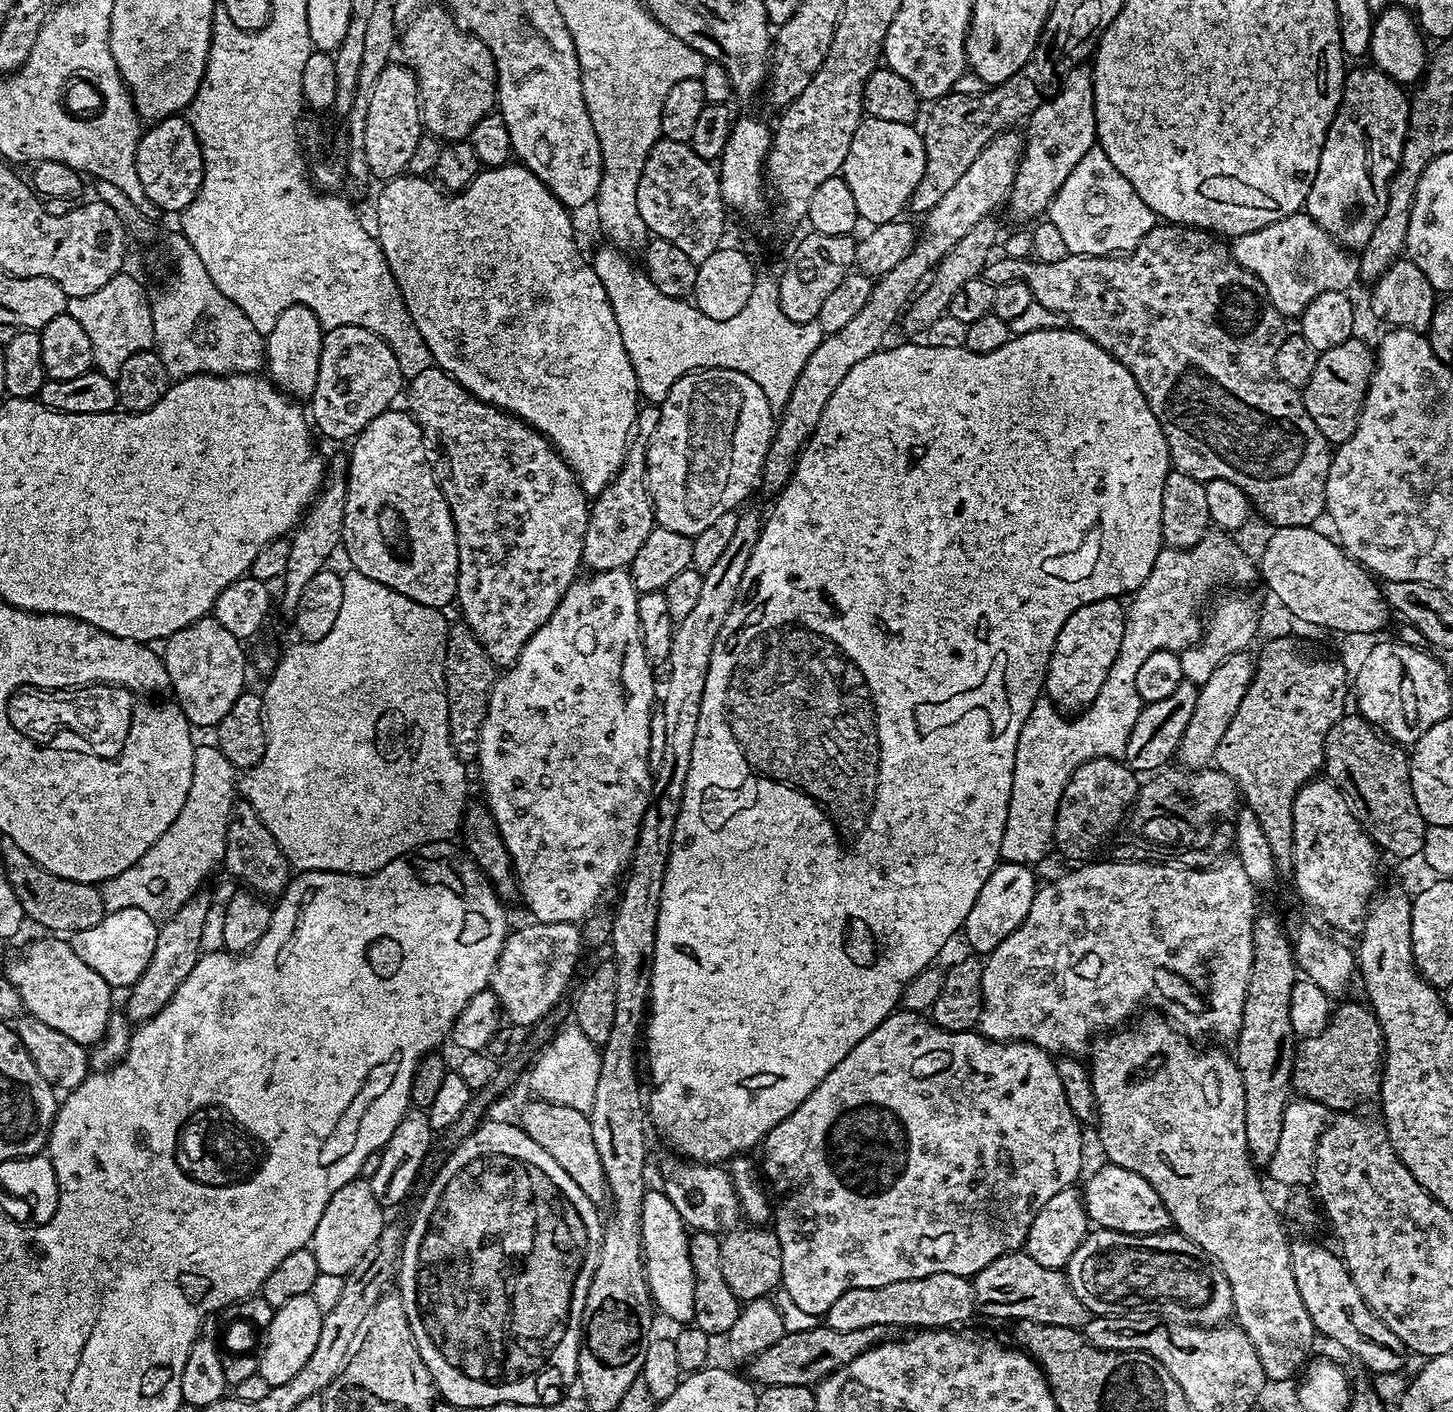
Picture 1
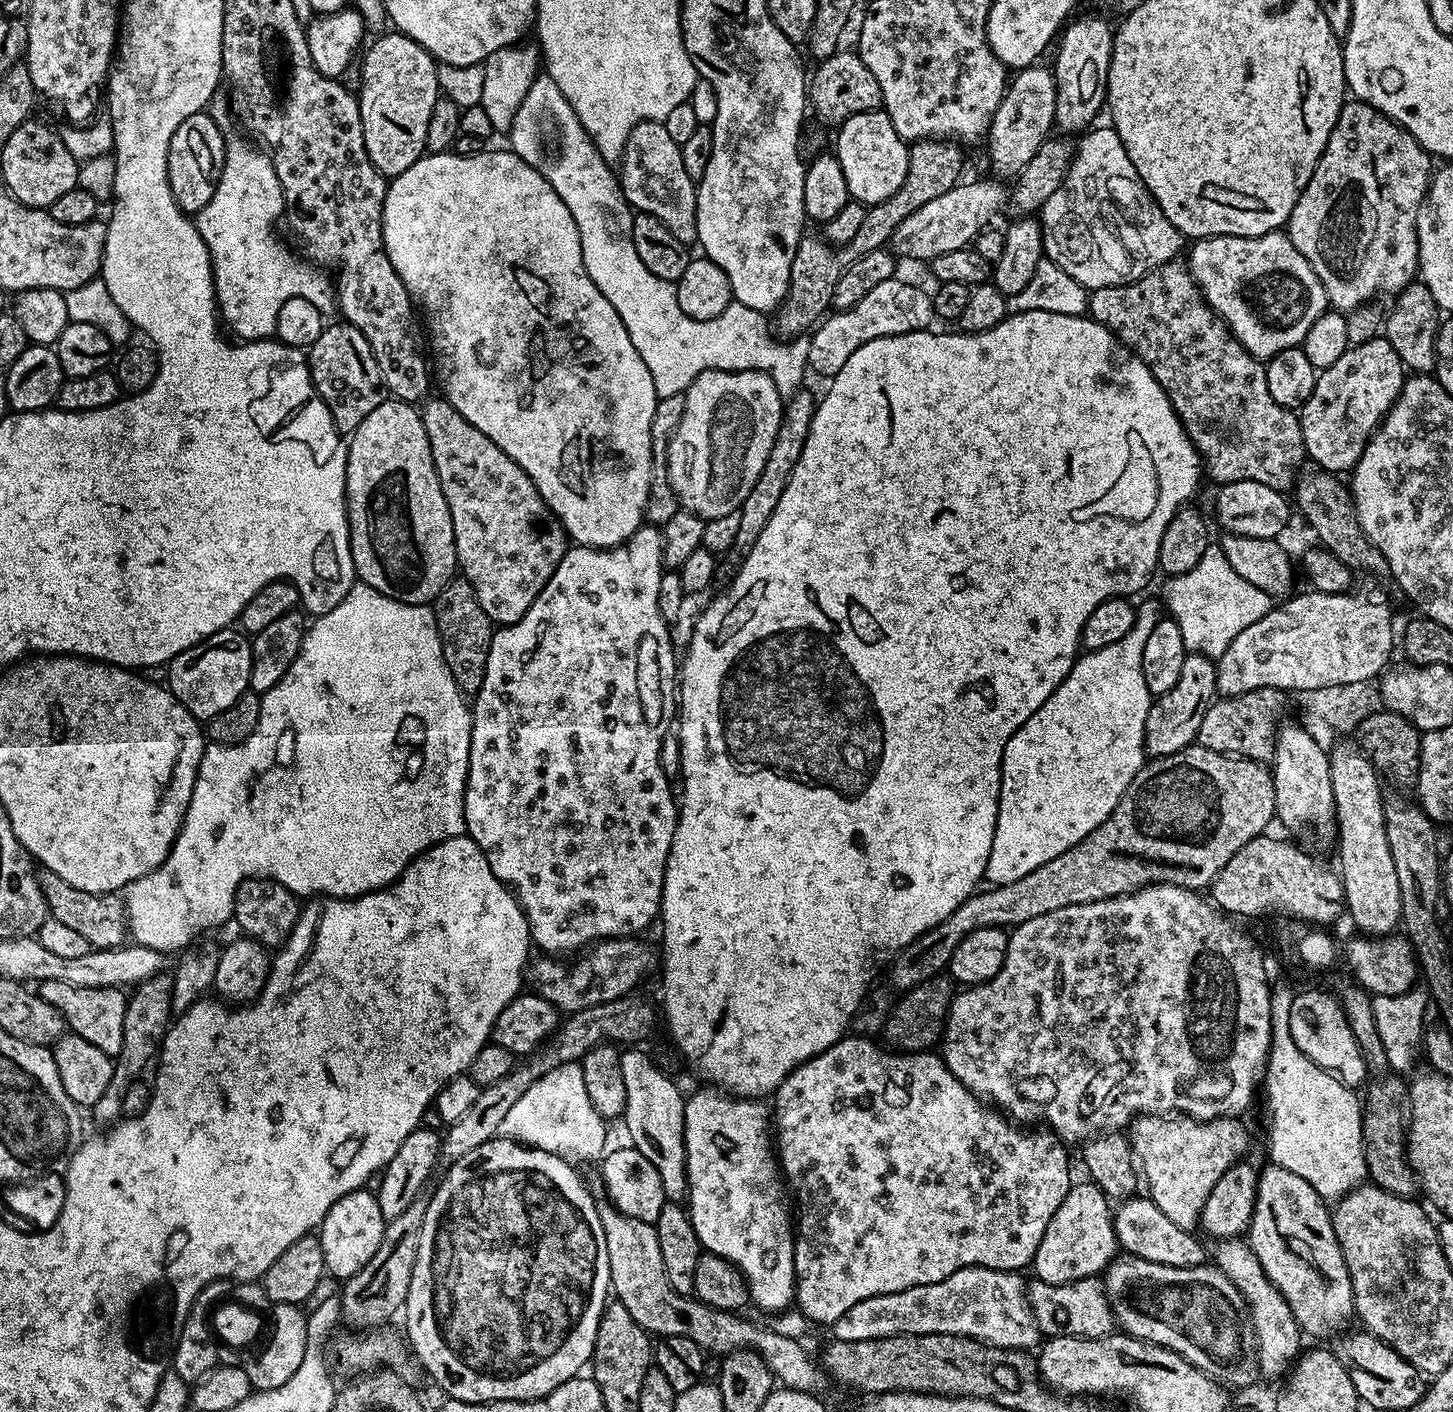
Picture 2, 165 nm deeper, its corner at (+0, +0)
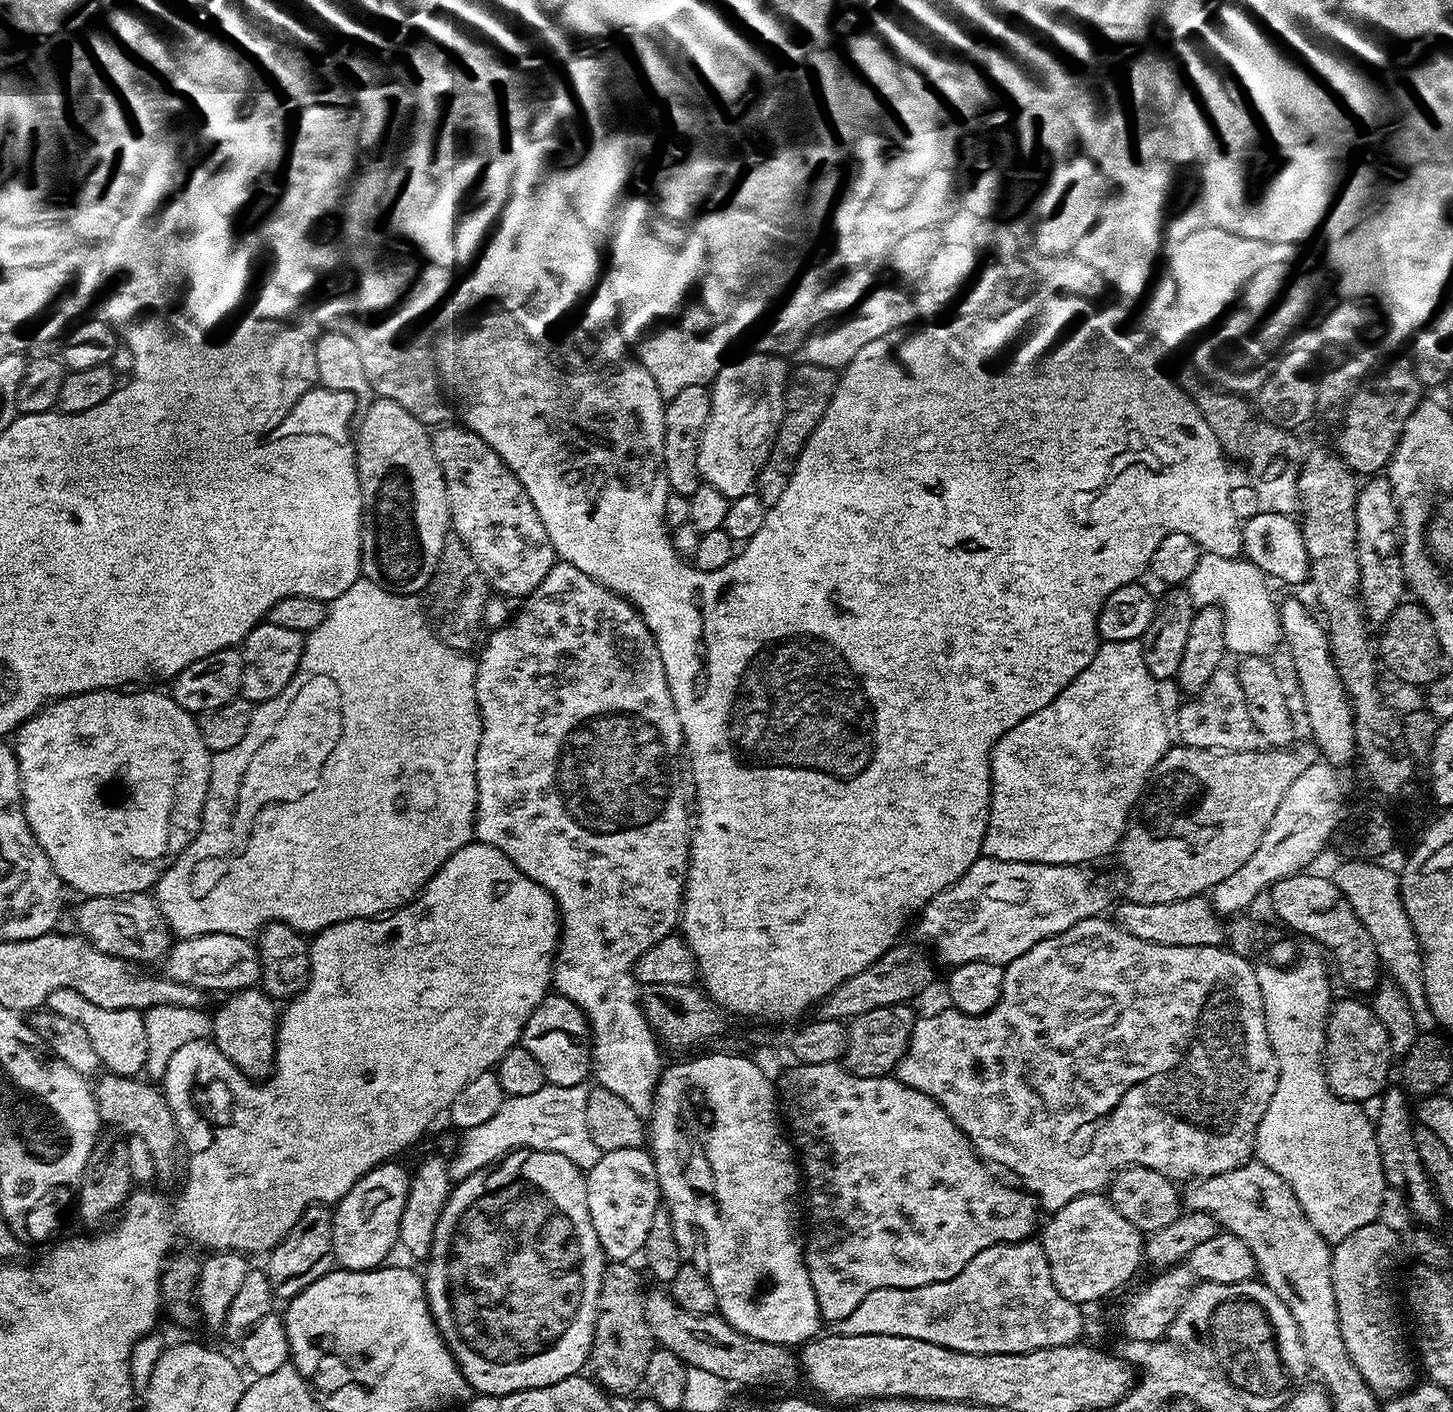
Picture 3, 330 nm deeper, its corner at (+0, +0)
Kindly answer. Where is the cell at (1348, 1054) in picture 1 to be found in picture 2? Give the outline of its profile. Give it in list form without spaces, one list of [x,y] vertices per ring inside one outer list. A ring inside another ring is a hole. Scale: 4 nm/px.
[[[1388,1074],[1383,1078],[1373,1079],[1373,1084],[1369,1083],[1363,1089],[1362,1142],[1368,1180],[1390,1194],[1412,1198],[1418,1192],[1418,1177],[1408,1165],[1406,1155],[1406,1084],[1400,1080],[1403,1079],[1399,1075]]]

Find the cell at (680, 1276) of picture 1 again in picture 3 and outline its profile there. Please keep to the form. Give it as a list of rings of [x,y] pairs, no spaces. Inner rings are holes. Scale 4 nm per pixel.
[[[631,1148],[606,1152],[600,1155],[593,1168],[587,1169],[586,1206],[590,1206],[590,1222],[594,1222],[594,1234],[598,1234],[598,1242],[609,1261],[631,1261],[633,1259],[631,1256],[635,1252],[637,1255],[643,1249],[646,1234],[650,1234],[650,1221],[654,1218],[654,1210],[661,1207],[661,1204],[660,1183],[651,1151],[644,1148]]]

